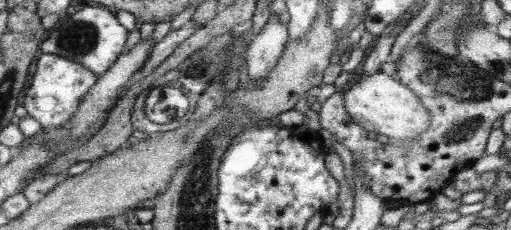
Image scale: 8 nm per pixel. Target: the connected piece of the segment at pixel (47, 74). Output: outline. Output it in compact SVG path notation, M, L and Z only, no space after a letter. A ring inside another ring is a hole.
M44 53L37 59L34 67L32 83L29 86L25 99L22 103L28 115L41 124L42 129L59 127L69 122L73 115L77 114L85 94L89 93L93 85L96 85L97 75L75 60L67 59L65 56Z

